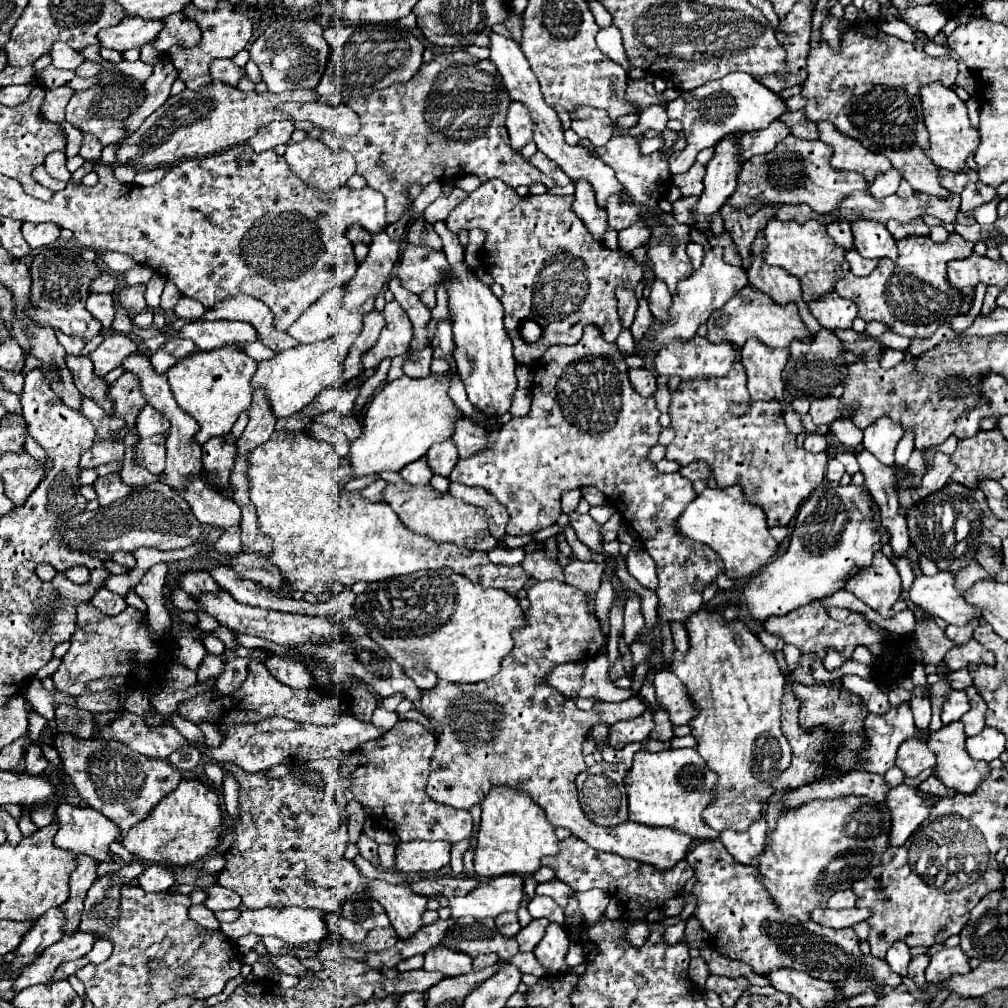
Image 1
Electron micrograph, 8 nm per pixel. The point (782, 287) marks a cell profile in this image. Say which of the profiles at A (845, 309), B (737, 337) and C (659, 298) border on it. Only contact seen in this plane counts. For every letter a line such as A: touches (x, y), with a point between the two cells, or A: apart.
A: touches (814, 316)
B: touches (784, 305)
C: apart

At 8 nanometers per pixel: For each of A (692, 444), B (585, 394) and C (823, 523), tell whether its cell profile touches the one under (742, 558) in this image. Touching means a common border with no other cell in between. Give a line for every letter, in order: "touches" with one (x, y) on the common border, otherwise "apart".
A: touches (748, 502)
B: touches (693, 539)
C: touches (764, 564)

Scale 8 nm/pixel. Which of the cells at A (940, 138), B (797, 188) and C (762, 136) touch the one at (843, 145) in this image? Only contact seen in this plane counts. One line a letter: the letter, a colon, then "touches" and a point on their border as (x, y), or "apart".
A: apart
B: touches (839, 169)
C: apart

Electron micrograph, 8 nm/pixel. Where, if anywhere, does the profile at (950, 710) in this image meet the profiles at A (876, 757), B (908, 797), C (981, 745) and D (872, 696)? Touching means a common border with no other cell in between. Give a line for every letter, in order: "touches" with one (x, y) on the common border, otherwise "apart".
A: apart
B: apart
C: apart
D: apart

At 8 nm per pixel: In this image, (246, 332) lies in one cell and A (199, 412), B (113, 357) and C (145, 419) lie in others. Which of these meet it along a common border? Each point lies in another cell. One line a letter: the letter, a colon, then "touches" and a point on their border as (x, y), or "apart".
A: touches (216, 348)
B: apart
C: apart

